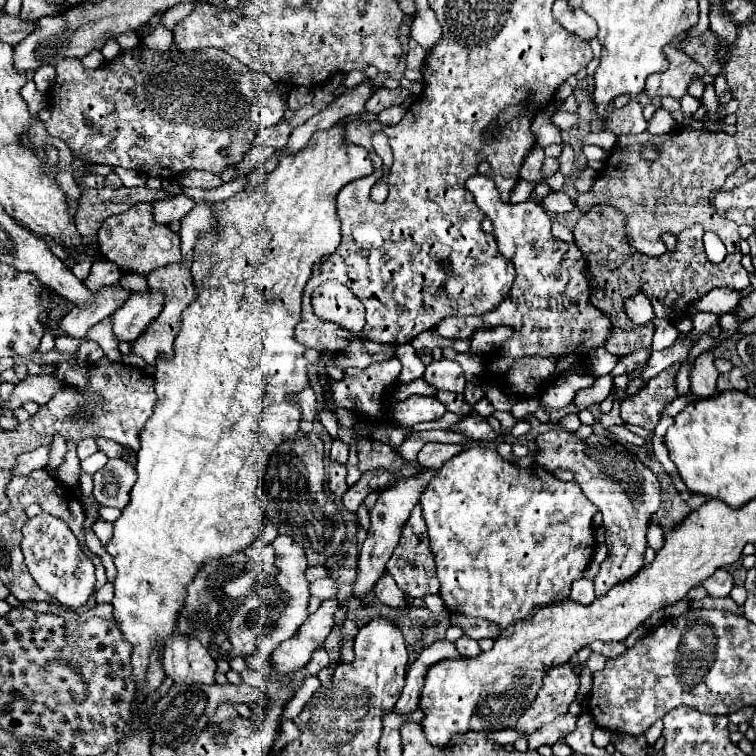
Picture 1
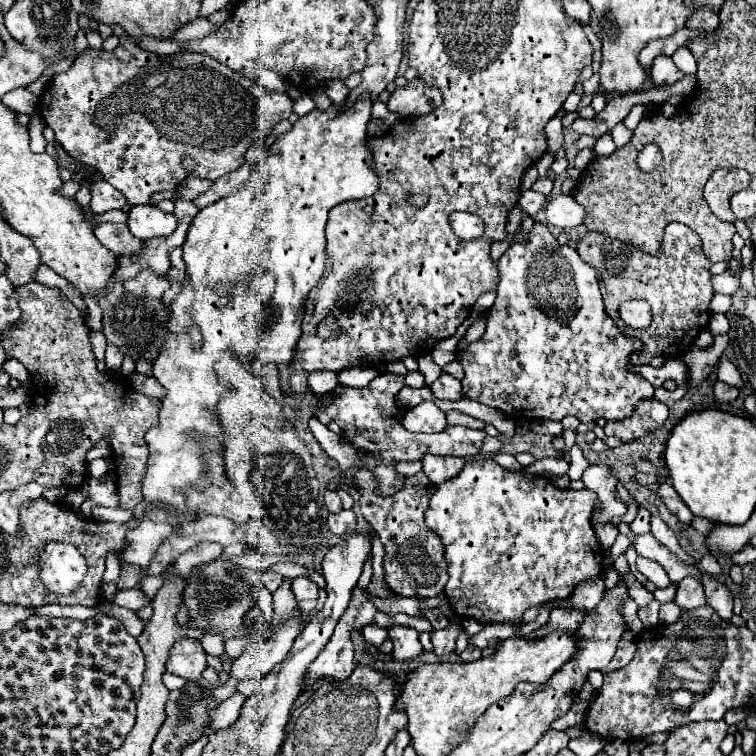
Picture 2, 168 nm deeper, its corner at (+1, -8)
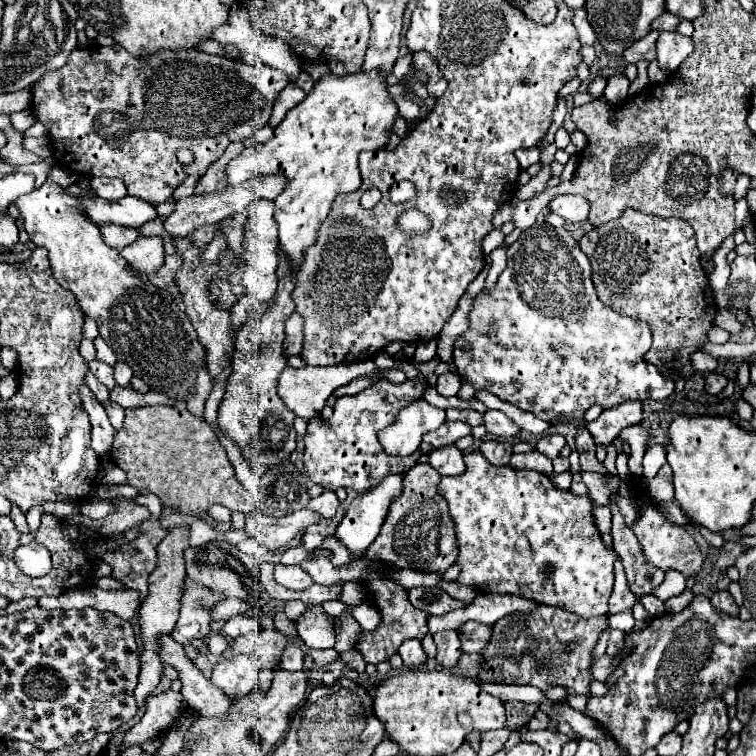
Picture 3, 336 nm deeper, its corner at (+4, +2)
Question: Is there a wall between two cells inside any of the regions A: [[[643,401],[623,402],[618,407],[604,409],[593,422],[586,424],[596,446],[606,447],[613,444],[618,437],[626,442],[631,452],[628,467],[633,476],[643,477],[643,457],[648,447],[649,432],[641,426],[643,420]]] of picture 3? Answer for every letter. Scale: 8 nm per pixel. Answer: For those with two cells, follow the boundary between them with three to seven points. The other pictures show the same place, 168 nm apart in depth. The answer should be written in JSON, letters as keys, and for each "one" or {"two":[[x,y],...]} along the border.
{"A":{"two":[[640,424],[633,423],[627,425],[619,433],[619,436]]}}

